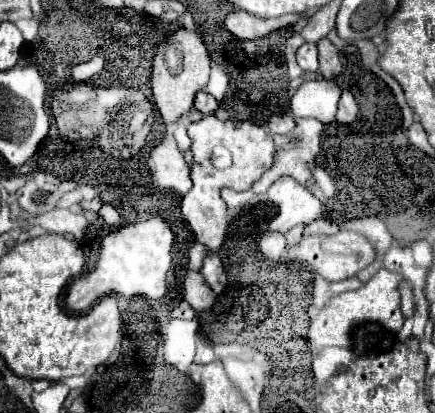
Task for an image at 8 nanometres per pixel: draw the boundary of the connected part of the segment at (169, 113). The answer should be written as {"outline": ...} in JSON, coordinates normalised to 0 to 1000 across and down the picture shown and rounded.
{"outline":[[[409,68],[405,77],[386,82],[368,102],[363,126],[359,126],[354,145],[349,145],[345,208],[349,208],[359,262],[368,266],[382,300],[400,295],[405,286],[414,286],[414,281],[423,281],[428,271],[441,266],[451,223],[478,203],[483,150],[487,150],[483,131],[478,131],[460,82],[446,77],[446,73]]]}

